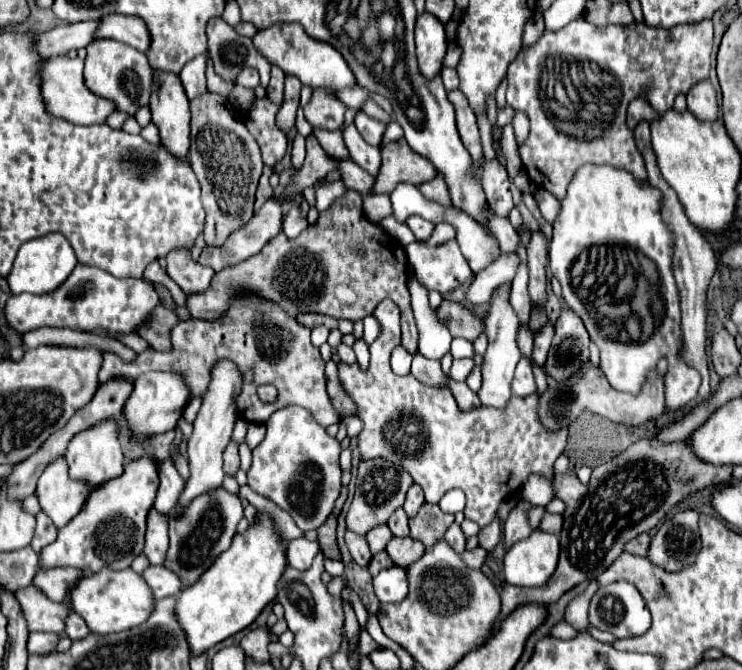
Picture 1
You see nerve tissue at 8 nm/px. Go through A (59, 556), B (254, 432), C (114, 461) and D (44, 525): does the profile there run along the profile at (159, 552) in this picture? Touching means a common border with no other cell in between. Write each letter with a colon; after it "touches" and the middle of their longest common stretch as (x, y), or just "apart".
A: touches (146, 528)
B: apart
C: apart
D: apart

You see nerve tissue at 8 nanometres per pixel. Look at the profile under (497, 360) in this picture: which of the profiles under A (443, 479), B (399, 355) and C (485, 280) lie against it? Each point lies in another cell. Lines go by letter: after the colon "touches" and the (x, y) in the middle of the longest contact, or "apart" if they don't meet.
A: touches (497, 408)
B: apart
C: touches (497, 287)

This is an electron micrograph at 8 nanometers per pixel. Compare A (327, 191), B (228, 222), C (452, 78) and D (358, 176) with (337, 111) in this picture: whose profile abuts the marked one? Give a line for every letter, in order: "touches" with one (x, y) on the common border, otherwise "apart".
A: apart
B: apart
C: apart
D: apart

